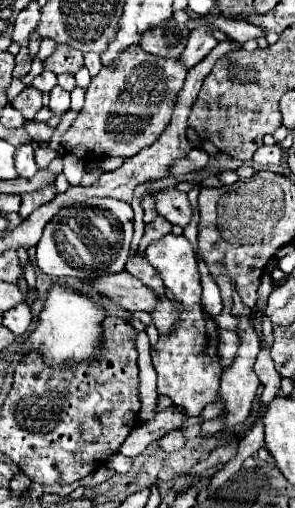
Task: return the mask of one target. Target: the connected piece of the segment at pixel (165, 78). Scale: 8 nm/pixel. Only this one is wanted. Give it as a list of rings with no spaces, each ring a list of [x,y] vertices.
[[[139,45],[133,47],[133,51],[125,51],[121,59],[117,59],[117,67],[103,67],[99,75],[91,77],[89,89],[85,93],[85,105],[79,111],[77,119],[71,123],[71,127],[61,137],[61,147],[79,157],[81,161],[97,161],[103,155],[105,157],[133,157],[143,147],[153,145],[159,135],[165,131],[165,127],[171,121],[171,113],[177,101],[177,93],[183,87],[185,81],[185,67],[181,67],[181,59],[161,59],[159,55],[149,55]]]

